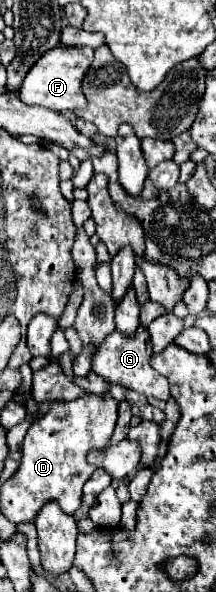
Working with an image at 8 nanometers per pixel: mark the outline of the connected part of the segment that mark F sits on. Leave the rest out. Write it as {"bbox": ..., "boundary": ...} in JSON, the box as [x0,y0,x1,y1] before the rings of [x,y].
{"bbox":[18,46,94,112],"boundary":[[[58,46],[46,52],[26,74],[22,86],[18,88],[18,98],[24,104],[44,106],[54,112],[72,112],[78,108],[86,108],[86,98],[82,94],[82,78],[92,64],[94,50],[92,48],[66,48]]]}

